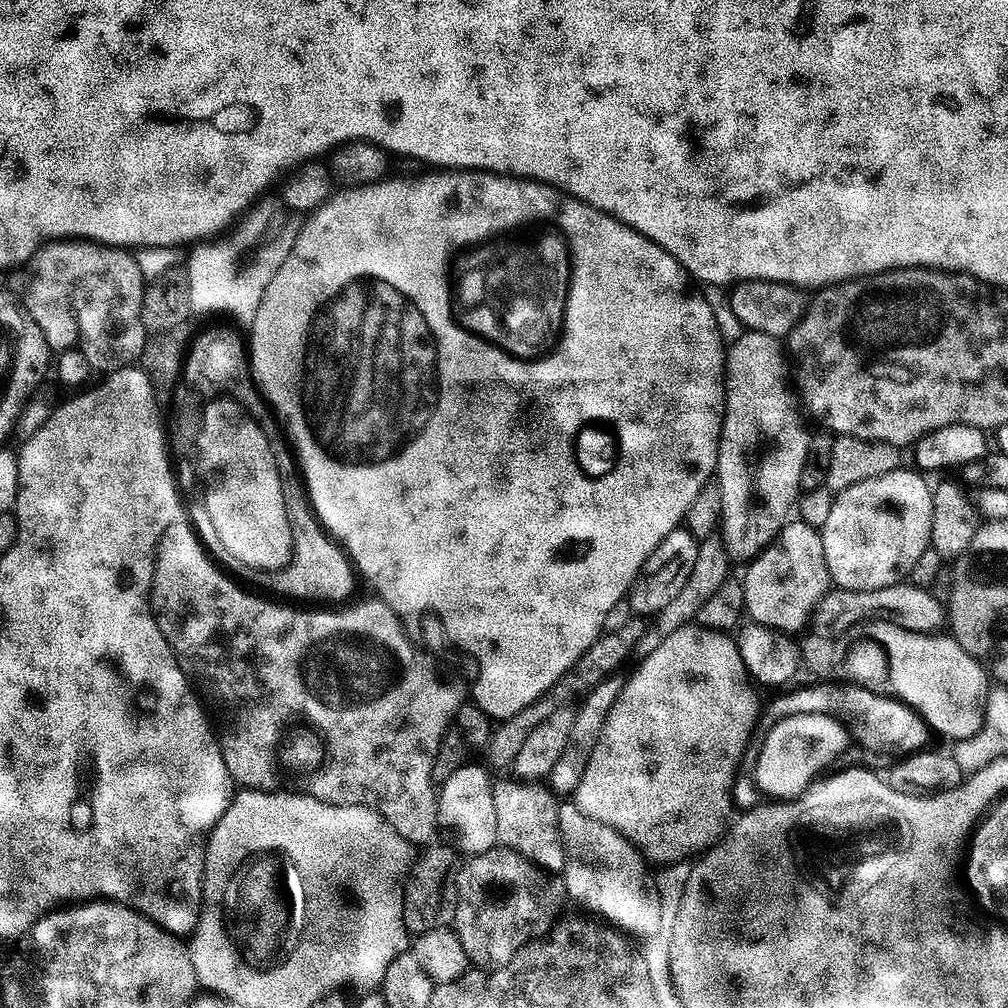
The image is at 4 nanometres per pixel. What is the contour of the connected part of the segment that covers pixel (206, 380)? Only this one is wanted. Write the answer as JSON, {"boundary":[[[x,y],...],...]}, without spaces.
{"boundary":[[[208,328],[205,332],[198,333],[197,336],[195,333],[194,339],[186,349],[182,376],[191,377],[192,384],[200,389],[208,389],[210,382],[220,384],[221,387],[233,387],[237,391],[237,396],[254,408],[256,417],[260,418],[259,423],[264,423],[264,429],[267,429],[268,436],[272,438],[274,462],[278,466],[282,494],[286,502],[286,514],[290,522],[292,556],[289,557],[283,568],[257,571],[255,573],[256,580],[262,587],[277,592],[277,594],[272,594],[280,598],[287,598],[292,602],[323,602],[328,606],[339,605],[351,597],[348,595],[355,590],[356,580],[358,584],[354,565],[348,559],[343,547],[325,531],[320,521],[316,519],[310,507],[301,473],[298,471],[297,461],[294,459],[293,449],[286,443],[281,425],[278,423],[277,417],[270,411],[269,405],[253,377],[250,367],[250,352],[246,347],[245,337],[243,340],[235,332],[237,329],[232,328]]]}

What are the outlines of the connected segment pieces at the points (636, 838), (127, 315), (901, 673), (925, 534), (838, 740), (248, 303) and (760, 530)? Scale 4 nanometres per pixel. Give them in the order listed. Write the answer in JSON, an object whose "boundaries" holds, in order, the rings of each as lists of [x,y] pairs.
{"boundaries":[[[[695,622],[682,626],[674,630],[674,634],[662,638],[659,646],[654,646],[654,650],[644,652],[642,658],[644,661],[633,670],[632,676],[630,672],[625,679],[622,694],[614,698],[614,706],[610,706],[610,714],[606,714],[606,722],[602,726],[600,737],[596,739],[596,745],[592,747],[592,753],[586,762],[586,770],[575,788],[574,800],[591,816],[605,820],[612,828],[622,833],[644,853],[649,861],[657,860],[657,865],[663,866],[673,861],[683,861],[692,856],[691,852],[699,853],[707,849],[713,842],[719,841],[725,831],[726,821],[729,819],[728,807],[734,803],[732,785],[738,775],[744,752],[750,746],[751,740],[748,739],[752,736],[752,727],[755,729],[758,724],[758,704],[756,708],[755,692],[757,689],[750,683],[735,639],[729,633],[715,632],[713,628],[704,628]]],[[[72,242],[41,251],[35,264],[36,273],[24,288],[22,307],[42,330],[49,349],[64,352],[77,347],[100,374],[139,361],[146,339],[142,322],[146,281],[131,251]]],[[[884,620],[872,621],[872,632],[894,640],[894,662],[886,672],[891,693],[915,709],[928,726],[950,738],[965,740],[968,732],[968,692],[978,692],[980,682],[990,682],[989,673],[951,636],[906,630]]],[[[907,466],[898,467],[890,474],[878,474],[878,478],[866,478],[866,482],[858,482],[858,486],[850,486],[846,490],[835,493],[834,506],[830,506],[830,514],[826,517],[824,527],[819,529],[822,550],[826,554],[828,578],[835,587],[846,590],[882,590],[882,586],[894,586],[907,581],[914,570],[914,562],[918,562],[922,550],[930,547],[932,543],[932,488],[924,481],[927,479],[919,471],[909,468]]],[[[794,714],[777,721],[763,735],[764,741],[758,744],[756,753],[754,784],[759,791],[761,788],[768,795],[765,797],[779,798],[781,801],[807,792],[808,785],[825,771],[823,768],[850,742],[847,728],[826,714]]],[[[279,207],[273,212],[258,212],[245,217],[240,222],[240,229],[229,240],[221,239],[191,249],[193,252],[186,263],[186,271],[193,313],[225,312],[237,320],[237,325],[252,325],[258,315],[262,294],[266,294],[266,286],[270,286],[270,278],[274,278],[278,266],[290,258],[290,250],[294,250],[294,242],[302,227],[297,213]]],[[[744,330],[737,341],[727,345],[724,358],[724,421],[714,480],[719,484],[722,494],[718,535],[724,541],[728,559],[732,562],[751,561],[752,557],[765,548],[788,523],[802,492],[800,479],[802,466],[806,462],[810,432],[809,429],[804,429],[805,417],[794,399],[789,381],[788,384],[784,381],[787,376],[789,379],[786,352],[777,337]]]]}

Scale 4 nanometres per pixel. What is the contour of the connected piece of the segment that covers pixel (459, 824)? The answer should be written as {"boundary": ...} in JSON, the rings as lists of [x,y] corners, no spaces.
{"boundary":[[[461,763],[460,767],[456,768],[450,774],[450,778],[446,778],[446,782],[439,785],[436,798],[436,819],[439,827],[443,831],[445,828],[452,835],[450,837],[451,843],[461,853],[467,854],[468,856],[476,856],[479,852],[485,852],[486,850],[497,847],[498,817],[494,814],[494,794],[492,793],[493,777],[488,777],[488,772],[482,765],[468,763]]]}

